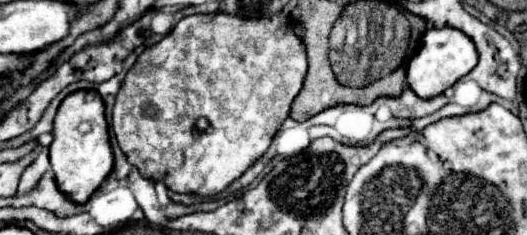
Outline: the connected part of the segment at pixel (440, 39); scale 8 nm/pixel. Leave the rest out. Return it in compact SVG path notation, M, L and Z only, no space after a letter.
M451 26L429 28L421 38L419 50L409 60L409 66L407 66L409 86L421 98L439 96L441 92L445 92L445 88L453 86L461 76L469 74L477 66L477 58L479 58L477 48L465 32L461 32L457 28L451 28Z

